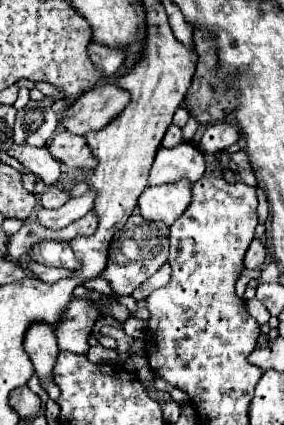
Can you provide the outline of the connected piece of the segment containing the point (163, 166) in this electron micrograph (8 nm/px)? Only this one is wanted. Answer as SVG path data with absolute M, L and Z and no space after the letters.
M181 143L173 149L159 147L149 173L149 185L175 183L181 179L189 179L195 183L203 177L203 173L205 173L203 153L191 143Z

